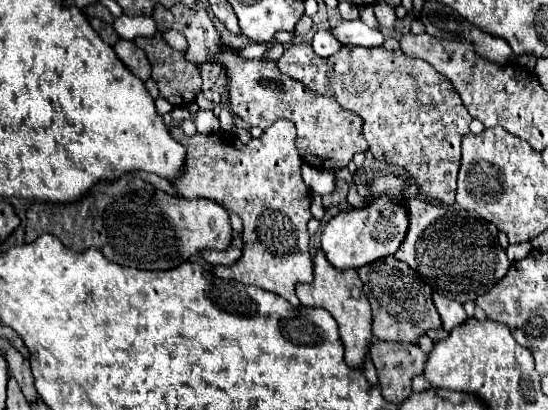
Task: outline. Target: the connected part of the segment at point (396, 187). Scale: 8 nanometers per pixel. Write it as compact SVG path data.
M394 173L374 177L366 183L366 187L370 189L368 205L340 211L326 223L322 231L322 251L336 269L358 269L382 257L394 255L400 249L410 223L408 209L404 209L402 205L404 191L410 187L408 183L410 181L406 177L400 179L400 175Z

